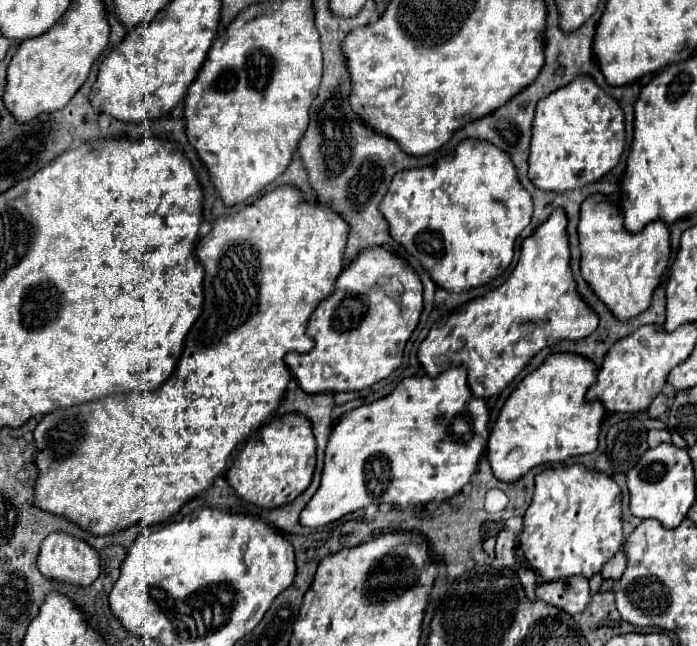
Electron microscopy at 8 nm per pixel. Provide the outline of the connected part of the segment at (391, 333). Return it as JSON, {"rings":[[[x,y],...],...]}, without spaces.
{"rings":[[[364,248],[336,280],[336,290],[310,316],[308,334],[316,346],[306,352],[288,352],[284,362],[308,394],[364,390],[390,376],[402,362],[404,346],[422,314],[422,282],[418,274],[396,254],[384,248]]]}

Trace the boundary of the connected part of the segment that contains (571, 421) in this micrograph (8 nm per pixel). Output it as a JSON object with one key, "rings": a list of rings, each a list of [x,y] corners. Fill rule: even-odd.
{"rings":[[[552,354],[514,388],[492,426],[486,446],[486,458],[498,480],[512,484],[534,466],[564,462],[570,456],[596,450],[604,408],[600,402],[586,402],[584,398],[596,380],[596,372],[598,368],[582,362],[582,358]]]}

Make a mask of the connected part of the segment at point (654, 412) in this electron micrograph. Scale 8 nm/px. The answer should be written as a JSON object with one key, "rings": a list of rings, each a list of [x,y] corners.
{"rings":[[[658,394],[658,396],[652,400],[652,404],[650,404],[650,408],[648,408],[648,414],[650,414],[650,418],[660,418],[666,410],[668,410],[668,396]]]}

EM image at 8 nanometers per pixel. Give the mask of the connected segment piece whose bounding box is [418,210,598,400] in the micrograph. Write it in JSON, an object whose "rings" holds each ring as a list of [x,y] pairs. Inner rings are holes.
{"rings":[[[558,210],[554,218],[548,218],[540,228],[536,228],[532,236],[528,236],[522,242],[520,260],[510,278],[500,288],[488,292],[482,298],[472,300],[460,310],[454,310],[452,314],[448,314],[444,320],[438,320],[430,328],[428,336],[418,348],[418,360],[430,378],[438,376],[450,366],[466,366],[468,386],[474,398],[486,400],[490,396],[498,396],[524,370],[530,358],[536,356],[542,348],[556,344],[560,340],[578,342],[596,330],[598,316],[582,302],[582,298],[576,292],[576,282],[572,278],[566,224],[568,224],[566,216]]]}

